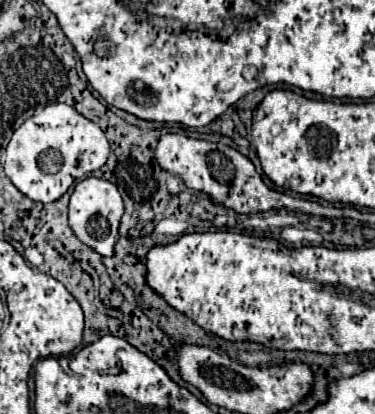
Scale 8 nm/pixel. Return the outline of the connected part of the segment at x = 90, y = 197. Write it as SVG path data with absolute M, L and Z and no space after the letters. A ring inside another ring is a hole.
M86 178L82 180L72 196L70 196L70 228L74 230L76 238L90 246L94 252L98 252L104 258L114 256L114 246L118 240L118 226L120 226L120 218L124 214L124 204L122 204L122 196L118 192L118 188L108 182L108 180L100 180L100 178Z

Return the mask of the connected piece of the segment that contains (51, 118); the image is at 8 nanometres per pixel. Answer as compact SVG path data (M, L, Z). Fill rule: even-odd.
M50 104L14 132L2 154L2 168L24 196L50 204L66 194L74 182L90 176L94 170L100 170L108 156L110 144L94 122L78 114L68 104Z

